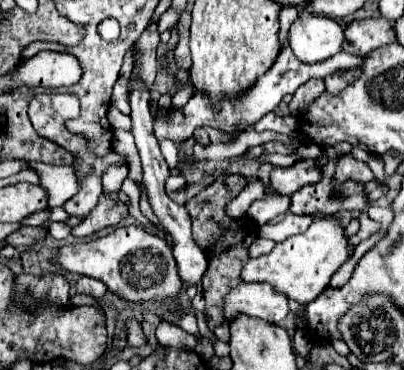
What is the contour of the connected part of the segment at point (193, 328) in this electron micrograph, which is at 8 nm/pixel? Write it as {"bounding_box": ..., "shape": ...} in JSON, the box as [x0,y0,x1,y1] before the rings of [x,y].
{"bounding_box":[173,314,201,338],"shape":[[[192,314],[181,316],[181,318],[179,318],[177,322],[174,322],[173,324],[180,326],[180,328],[188,333],[196,335],[197,338],[201,337],[197,326],[197,319]]]}

